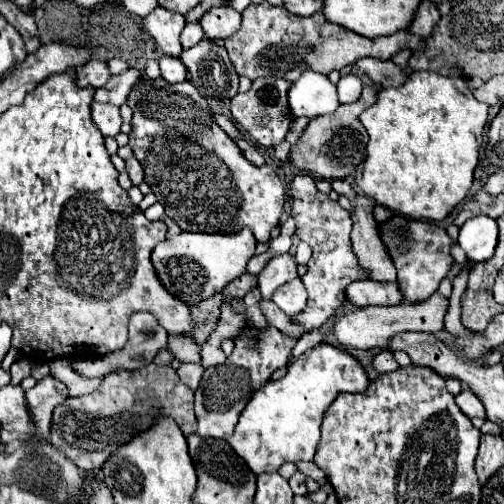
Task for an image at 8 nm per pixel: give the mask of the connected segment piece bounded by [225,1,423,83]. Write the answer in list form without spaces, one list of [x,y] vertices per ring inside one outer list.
[[[263,1],[259,5],[251,3],[241,15],[241,29],[229,39],[225,39],[225,49],[237,75],[245,75],[251,81],[259,77],[281,77],[293,83],[303,71],[307,71],[307,67],[311,71],[329,75],[333,69],[339,71],[345,65],[353,65],[361,57],[375,57],[387,61],[405,45],[409,49],[423,47],[423,39],[411,35],[409,31],[397,31],[393,35],[375,39],[361,37],[355,31],[329,23],[323,15],[323,9],[319,9],[311,17],[299,17],[289,13],[285,7],[273,7]]]

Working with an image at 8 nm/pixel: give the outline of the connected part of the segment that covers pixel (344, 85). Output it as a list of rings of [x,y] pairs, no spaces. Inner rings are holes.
[[[345,75],[339,79],[337,83],[337,91],[339,91],[339,99],[341,103],[353,103],[355,99],[359,99],[361,91],[363,91],[363,83],[357,75]]]

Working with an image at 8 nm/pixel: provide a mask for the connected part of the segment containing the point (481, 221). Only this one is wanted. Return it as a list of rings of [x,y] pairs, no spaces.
[[[473,217],[459,231],[459,245],[471,261],[487,261],[497,245],[497,221],[491,217]]]

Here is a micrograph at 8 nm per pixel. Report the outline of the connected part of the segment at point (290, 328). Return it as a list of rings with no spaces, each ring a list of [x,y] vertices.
[[[261,299],[261,301],[259,301],[259,309],[263,311],[263,315],[265,315],[265,319],[269,321],[269,325],[279,327],[285,335],[291,335],[291,337],[301,337],[301,335],[303,335],[301,329],[299,329],[297,325],[293,325],[293,323],[287,319],[287,315],[285,315],[273,301]]]

